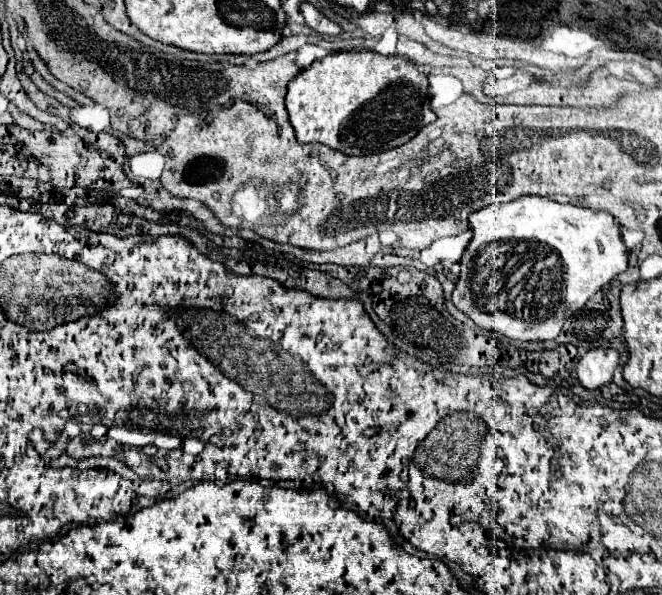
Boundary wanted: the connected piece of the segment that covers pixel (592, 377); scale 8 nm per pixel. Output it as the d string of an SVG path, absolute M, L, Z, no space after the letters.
M613 348L587 350L577 362L579 382L587 390L595 390L599 386L609 384L613 378L613 370L617 366L617 360L619 360L619 352Z

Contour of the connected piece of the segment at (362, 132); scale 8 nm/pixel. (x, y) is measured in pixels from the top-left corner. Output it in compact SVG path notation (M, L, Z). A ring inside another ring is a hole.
M371 50L333 52L323 60L315 60L307 70L301 70L287 88L285 106L289 110L297 140L301 144L319 142L349 156L365 156L401 146L411 140L423 128L423 124L435 120L435 114L429 108L427 76L401 56L383 56Z

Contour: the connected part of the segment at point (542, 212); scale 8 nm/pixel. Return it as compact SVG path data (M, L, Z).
M523 196L509 204L485 206L469 214L473 238L461 258L461 274L451 294L453 304L477 326L521 342L541 342L559 336L563 322L579 310L601 286L627 270L627 250L611 214L557 204L543 196Z

